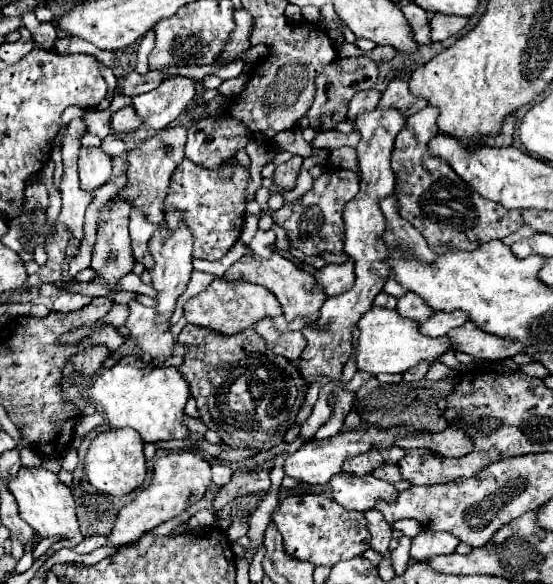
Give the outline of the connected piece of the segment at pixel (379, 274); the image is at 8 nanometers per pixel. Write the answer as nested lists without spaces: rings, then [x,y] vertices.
[[[372,109],[370,113],[356,117],[356,131],[362,135],[356,153],[358,153],[358,175],[360,175],[360,191],[358,195],[344,207],[344,225],[346,225],[346,237],[344,237],[344,253],[348,253],[354,259],[356,265],[356,281],[350,287],[350,291],[342,293],[340,297],[330,297],[320,309],[320,317],[312,327],[304,327],[302,335],[308,341],[306,349],[300,355],[300,373],[306,381],[312,381],[318,375],[326,375],[330,379],[340,379],[342,367],[352,353],[350,337],[352,329],[358,323],[360,315],[372,307],[374,297],[382,291],[390,267],[386,263],[380,263],[384,259],[386,243],[382,239],[384,233],[384,215],[380,213],[378,201],[394,191],[394,171],[390,169],[390,153],[394,147],[396,135],[404,129],[406,117],[400,115],[396,109]]]

